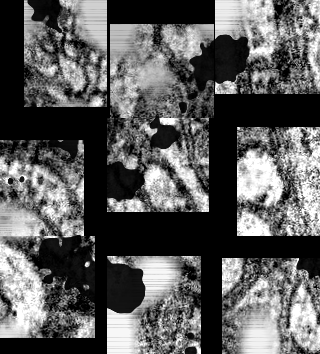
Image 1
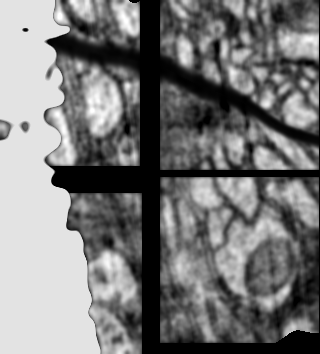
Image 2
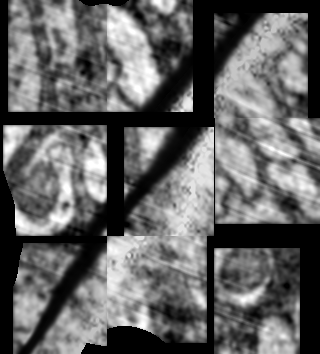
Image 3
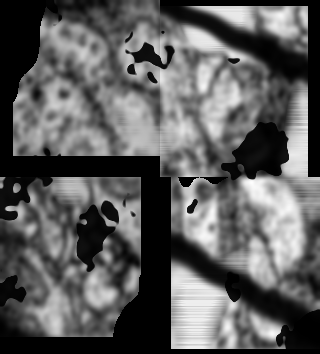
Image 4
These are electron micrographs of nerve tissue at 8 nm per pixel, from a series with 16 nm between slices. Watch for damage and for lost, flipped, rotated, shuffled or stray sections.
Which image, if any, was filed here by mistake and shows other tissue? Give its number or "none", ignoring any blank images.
none

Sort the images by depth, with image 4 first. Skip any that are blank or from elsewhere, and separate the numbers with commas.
4, 1, 3, 2

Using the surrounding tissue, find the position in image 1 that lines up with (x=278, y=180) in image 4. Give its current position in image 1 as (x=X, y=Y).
(x=14, y=250)

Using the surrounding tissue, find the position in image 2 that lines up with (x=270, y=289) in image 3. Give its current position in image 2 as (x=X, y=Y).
(x=297, y=288)

